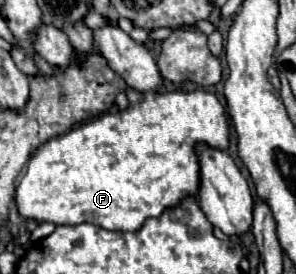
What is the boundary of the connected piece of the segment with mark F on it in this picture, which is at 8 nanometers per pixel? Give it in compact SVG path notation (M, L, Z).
M129 88L129 106L125 110L115 110L115 112L105 112L93 120L89 120L87 124L81 124L79 128L69 130L63 136L51 138L49 142L45 142L29 160L27 164L27 172L21 178L19 186L17 186L17 206L21 216L29 218L29 220L37 220L37 222L53 222L57 226L61 224L95 224L101 226L105 230L125 230L125 232L137 232L147 218L159 218L165 210L169 208L177 208L181 206L183 200L187 198L195 198L199 196L199 188L201 188L201 166L199 166L199 152L197 146L205 144L207 148L215 148L215 150L229 150L229 136L231 136L231 124L229 124L229 116L225 106L219 102L219 98L213 92L207 90L173 90L173 92L137 92L133 88Z

